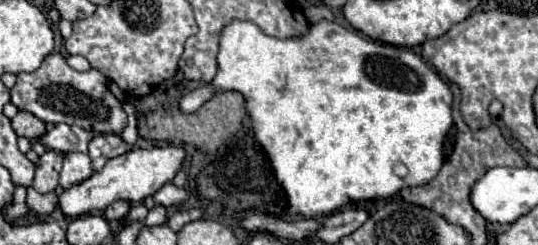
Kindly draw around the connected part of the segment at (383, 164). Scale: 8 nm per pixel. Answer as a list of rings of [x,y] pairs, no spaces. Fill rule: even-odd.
[[[241,19],[229,21],[219,35],[219,55],[217,55],[217,75],[215,75],[215,79],[211,81],[211,85],[205,85],[205,87],[199,87],[199,89],[185,93],[179,99],[181,111],[187,111],[187,113],[197,111],[205,101],[213,99],[219,89],[237,91],[245,97],[245,107],[247,107],[251,121],[253,121],[255,139],[261,143],[261,147],[269,155],[271,165],[275,165],[273,173],[275,173],[275,179],[279,181],[279,185],[283,187],[283,191],[287,195],[289,209],[295,211],[297,215],[303,215],[303,217],[319,217],[323,213],[331,213],[331,211],[335,211],[343,205],[349,205],[353,201],[369,201],[369,199],[379,199],[379,197],[391,197],[391,195],[399,193],[403,187],[425,185],[439,173],[439,169],[444,163],[443,141],[445,141],[445,135],[449,133],[449,129],[453,125],[453,119],[451,119],[453,95],[451,95],[447,83],[431,67],[427,67],[425,61],[419,55],[407,51],[405,47],[401,51],[401,47],[395,47],[395,45],[387,45],[387,43],[373,41],[373,39],[363,39],[361,35],[351,33],[351,31],[347,31],[345,27],[341,27],[333,21],[319,21],[319,23],[311,25],[305,35],[289,37],[289,39],[269,37],[251,21],[241,21]],[[397,163],[403,163],[407,167],[405,177],[395,175],[393,167]]]

